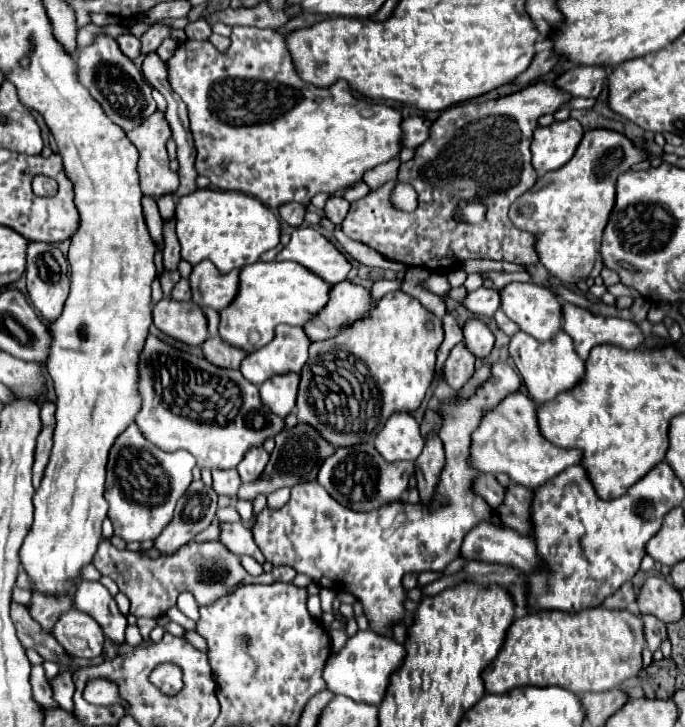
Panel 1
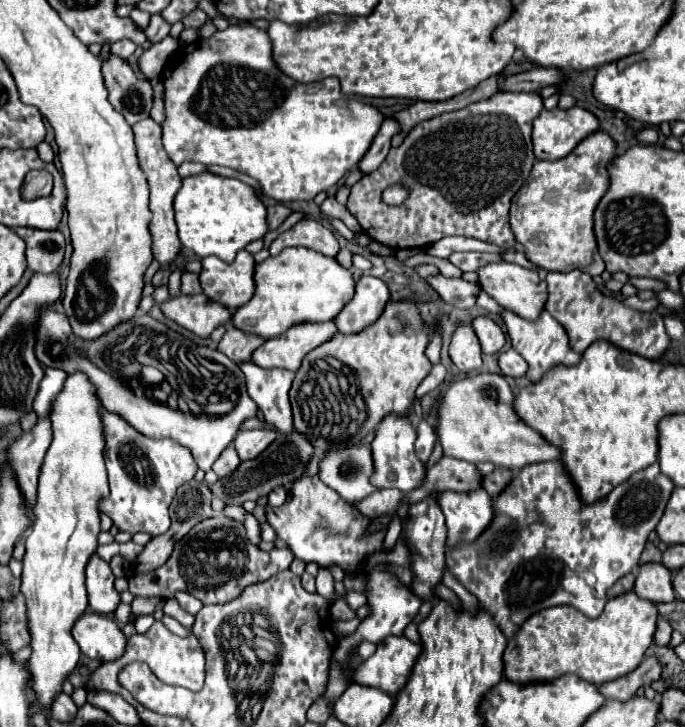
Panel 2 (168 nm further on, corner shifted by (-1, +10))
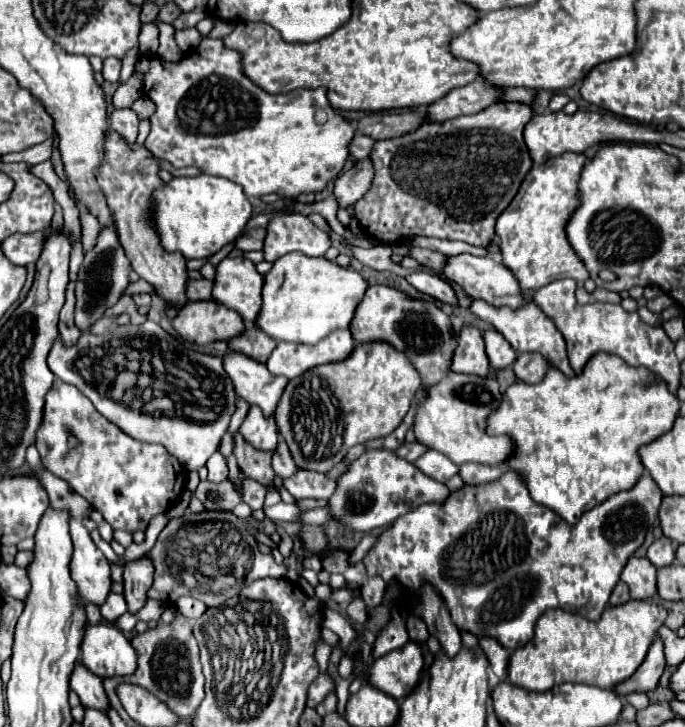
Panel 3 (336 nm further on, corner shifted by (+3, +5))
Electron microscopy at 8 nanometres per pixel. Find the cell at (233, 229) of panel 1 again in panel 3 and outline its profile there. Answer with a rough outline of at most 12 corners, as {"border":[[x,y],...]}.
{"border":[[220,176],[174,178],[154,198],[162,246],[208,258],[252,206]]}

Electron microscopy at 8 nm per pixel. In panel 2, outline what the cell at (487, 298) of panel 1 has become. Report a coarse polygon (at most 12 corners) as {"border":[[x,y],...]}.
{"border":[[446,279],[426,281],[446,303],[470,309],[480,293],[476,283]]}

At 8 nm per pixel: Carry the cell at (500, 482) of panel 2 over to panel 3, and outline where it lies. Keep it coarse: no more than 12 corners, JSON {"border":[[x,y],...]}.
{"border":[[462,464],[466,484],[486,484],[502,476],[498,466]]}

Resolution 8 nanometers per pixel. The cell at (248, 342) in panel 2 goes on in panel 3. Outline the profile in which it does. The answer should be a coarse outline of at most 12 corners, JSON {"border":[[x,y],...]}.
{"border":[[248,324],[228,340],[232,352],[266,362],[276,342]]}

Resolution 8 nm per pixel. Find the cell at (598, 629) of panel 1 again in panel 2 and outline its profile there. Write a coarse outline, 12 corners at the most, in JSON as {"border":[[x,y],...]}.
{"border":[[634,591],[590,619],[568,605],[508,641],[504,677],[628,675],[654,639],[656,605]]}

